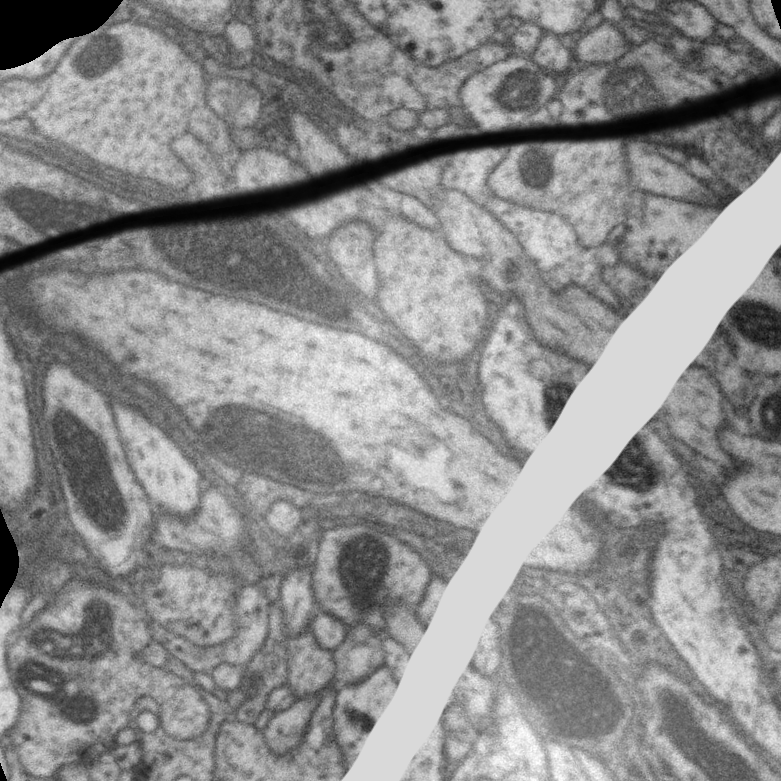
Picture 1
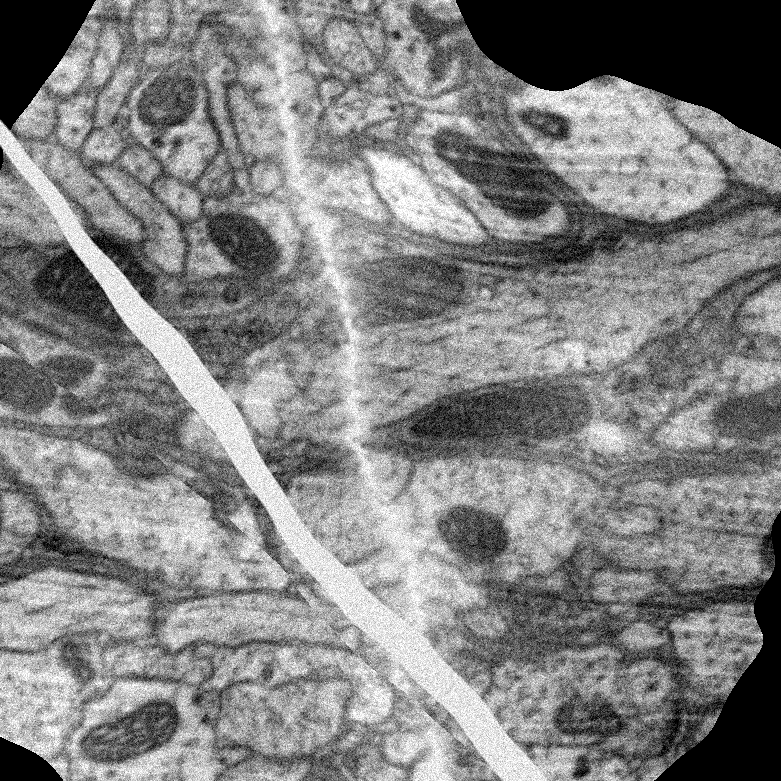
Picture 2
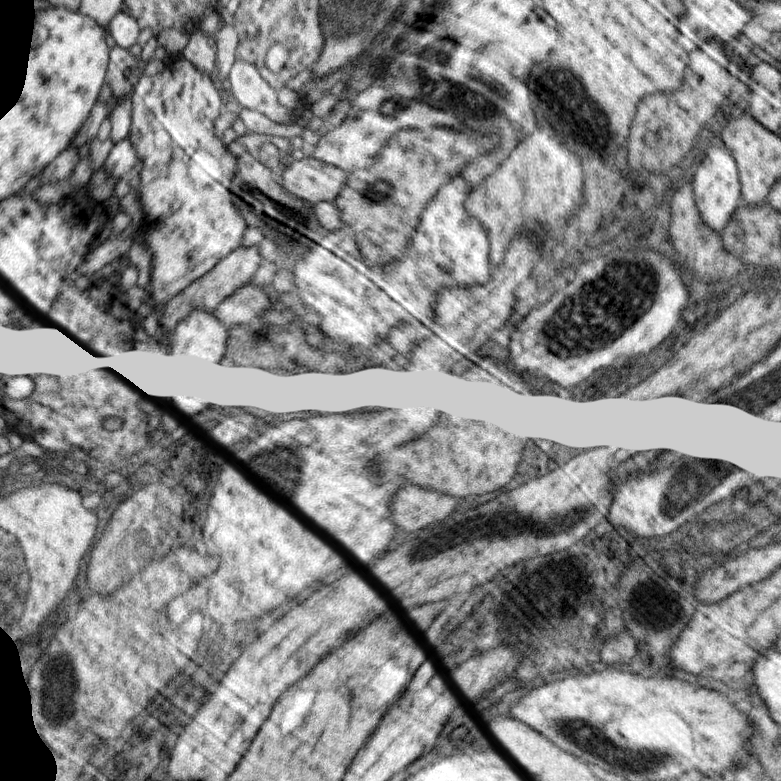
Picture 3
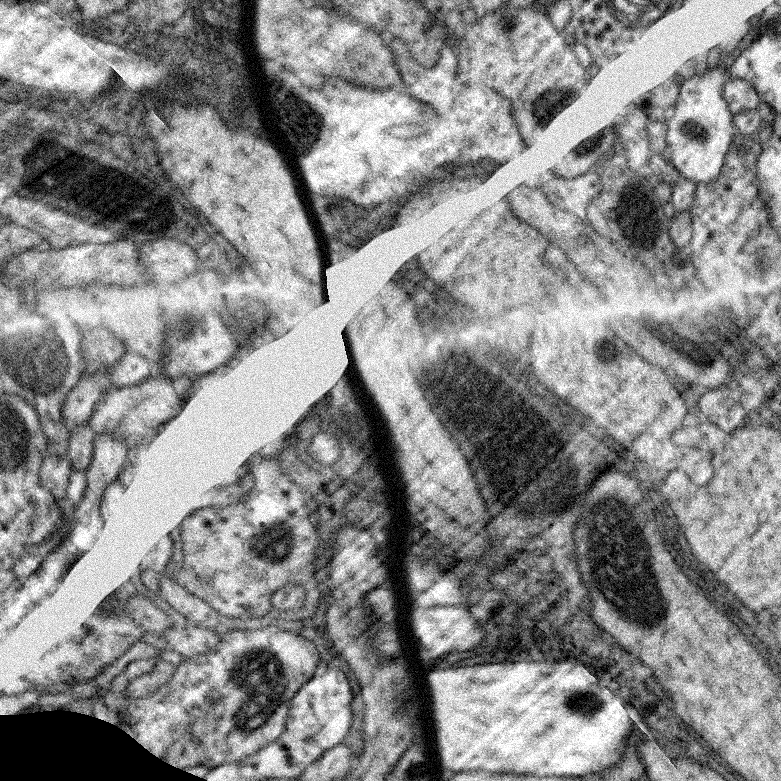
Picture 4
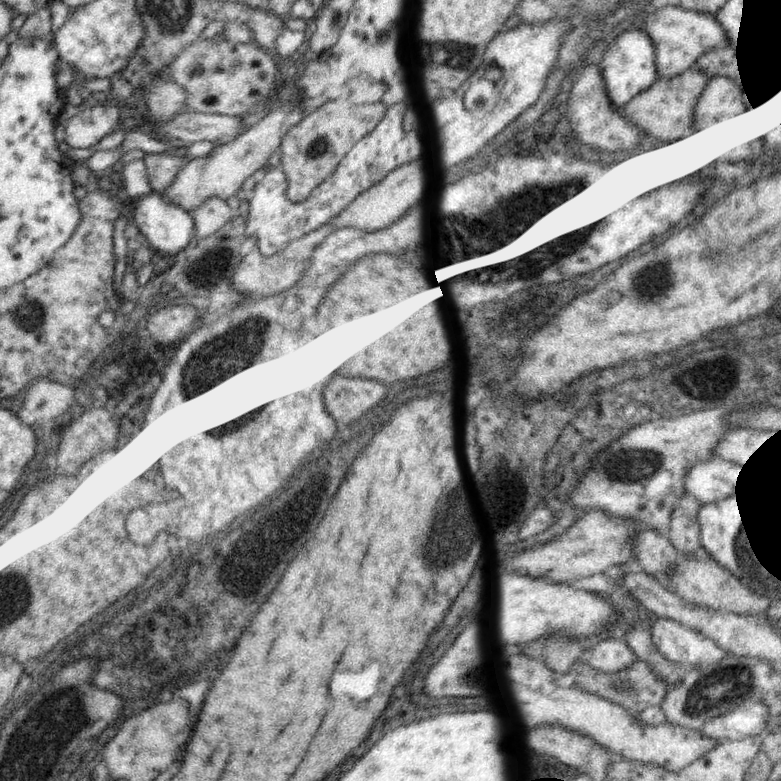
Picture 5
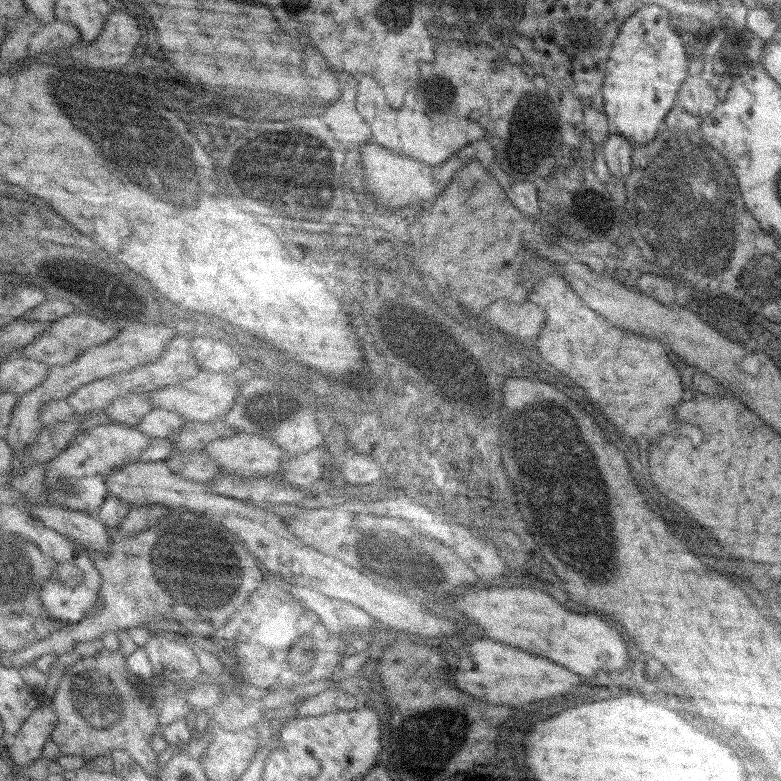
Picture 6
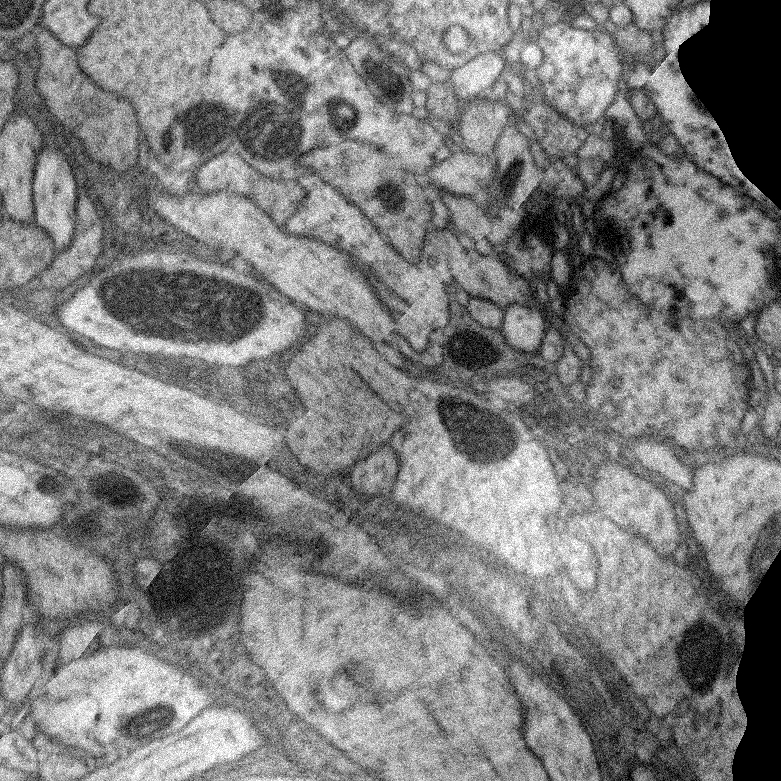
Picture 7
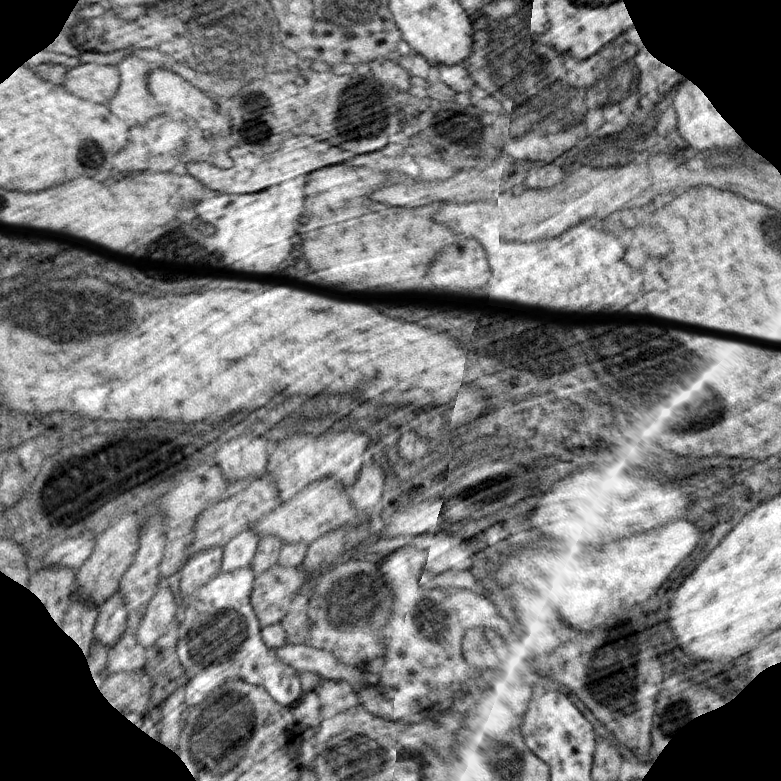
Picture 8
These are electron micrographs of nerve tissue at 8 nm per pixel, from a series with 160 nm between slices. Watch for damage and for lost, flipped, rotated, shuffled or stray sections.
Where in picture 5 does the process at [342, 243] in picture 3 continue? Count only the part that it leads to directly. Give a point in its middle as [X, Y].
[277, 223]

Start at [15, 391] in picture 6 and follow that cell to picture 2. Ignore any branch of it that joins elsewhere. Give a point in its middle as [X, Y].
[75, 123]

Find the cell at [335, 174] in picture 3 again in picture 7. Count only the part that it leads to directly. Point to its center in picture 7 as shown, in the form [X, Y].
[464, 175]

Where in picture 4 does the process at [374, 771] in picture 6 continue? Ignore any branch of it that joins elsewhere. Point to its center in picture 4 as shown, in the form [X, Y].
[334, 765]

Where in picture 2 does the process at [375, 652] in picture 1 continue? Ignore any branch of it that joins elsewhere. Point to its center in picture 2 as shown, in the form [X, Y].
[215, 178]

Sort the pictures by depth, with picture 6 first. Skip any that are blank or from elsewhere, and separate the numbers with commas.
6, 8, 4, 1, 2, 5, 7, 3

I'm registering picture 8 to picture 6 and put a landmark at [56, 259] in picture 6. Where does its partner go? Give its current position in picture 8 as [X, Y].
[70, 457]

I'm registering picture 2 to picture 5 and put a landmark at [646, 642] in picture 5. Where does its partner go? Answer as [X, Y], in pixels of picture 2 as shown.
[311, 63]

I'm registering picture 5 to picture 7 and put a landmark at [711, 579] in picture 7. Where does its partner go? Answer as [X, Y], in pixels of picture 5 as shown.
[9, 526]

